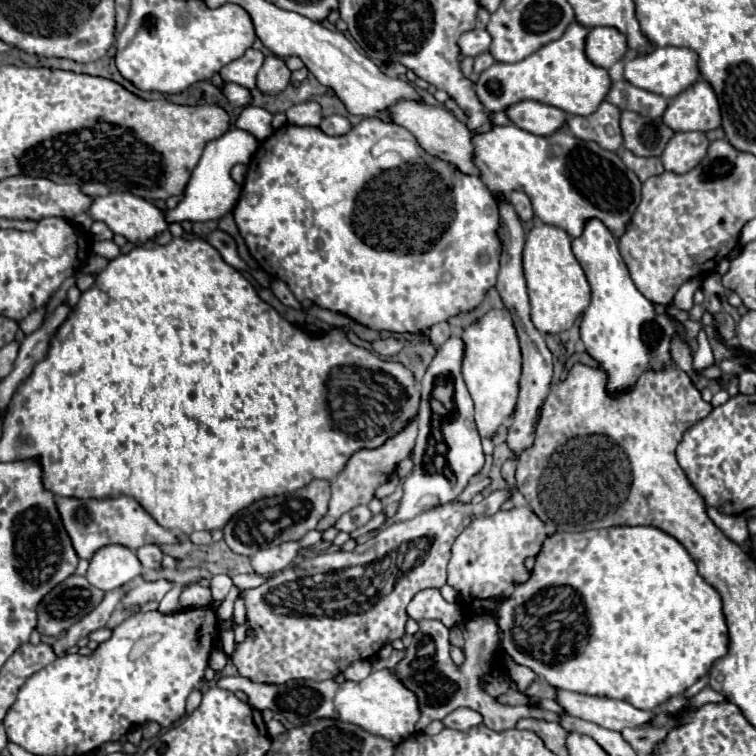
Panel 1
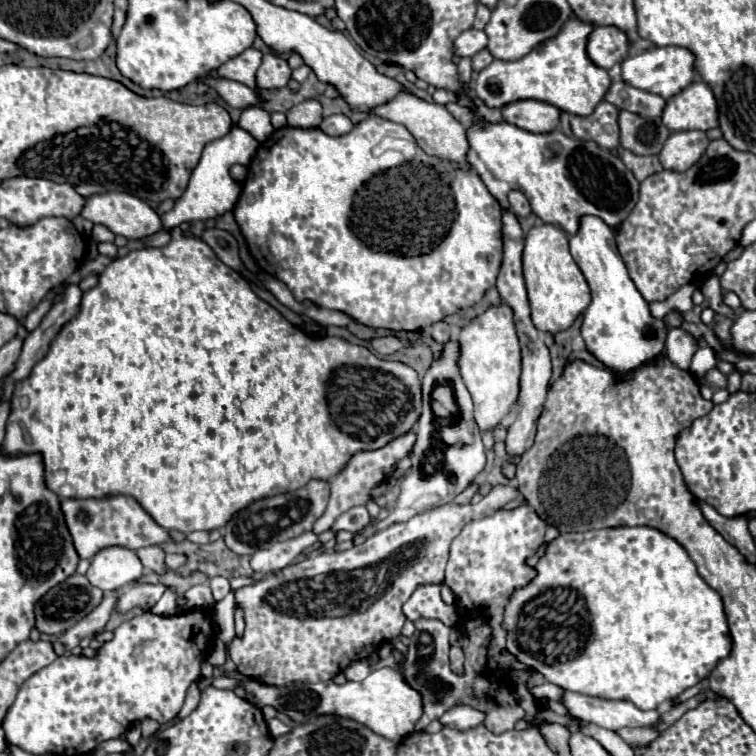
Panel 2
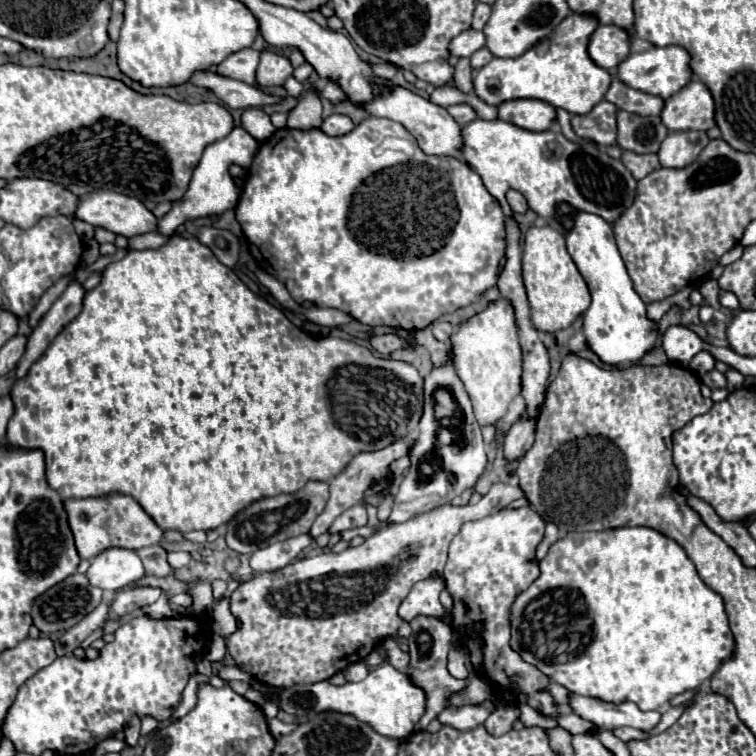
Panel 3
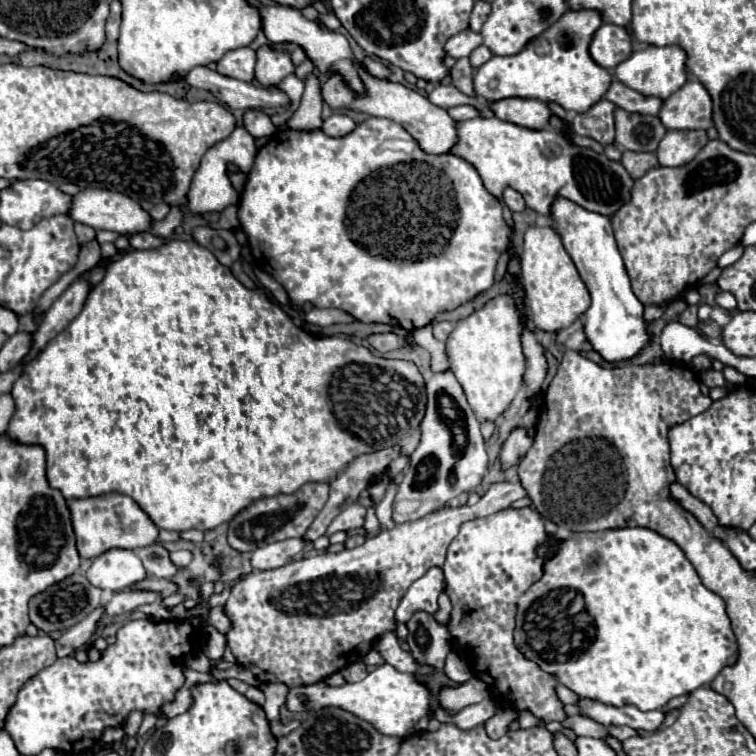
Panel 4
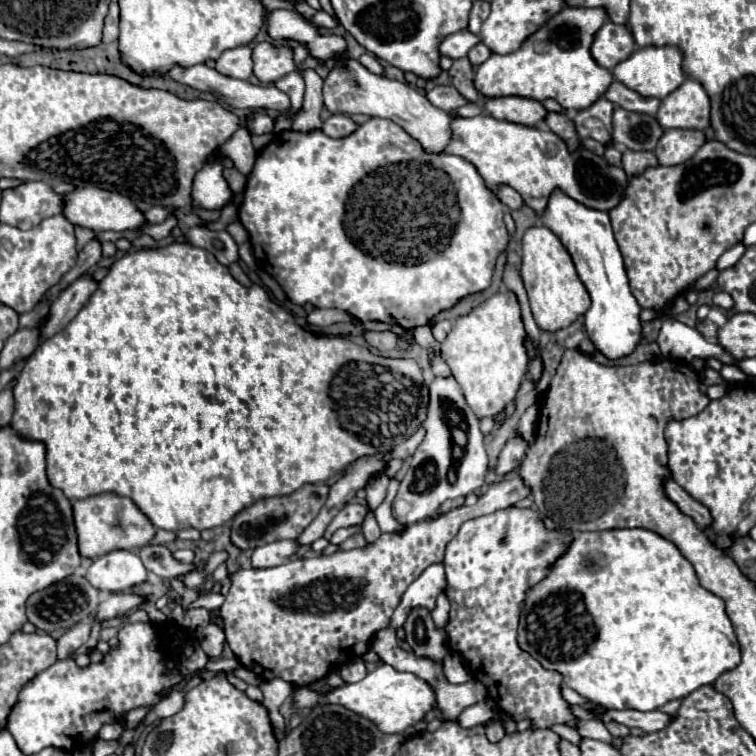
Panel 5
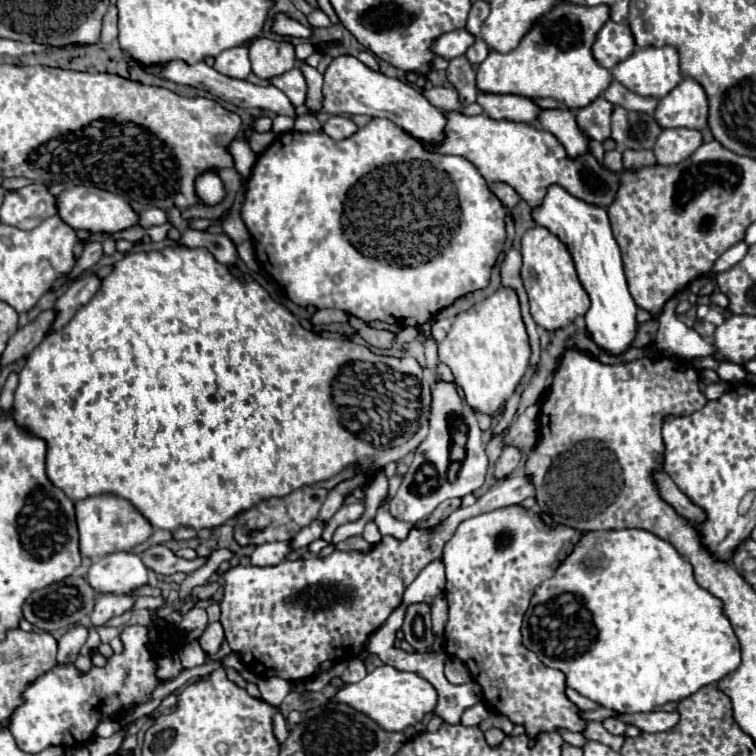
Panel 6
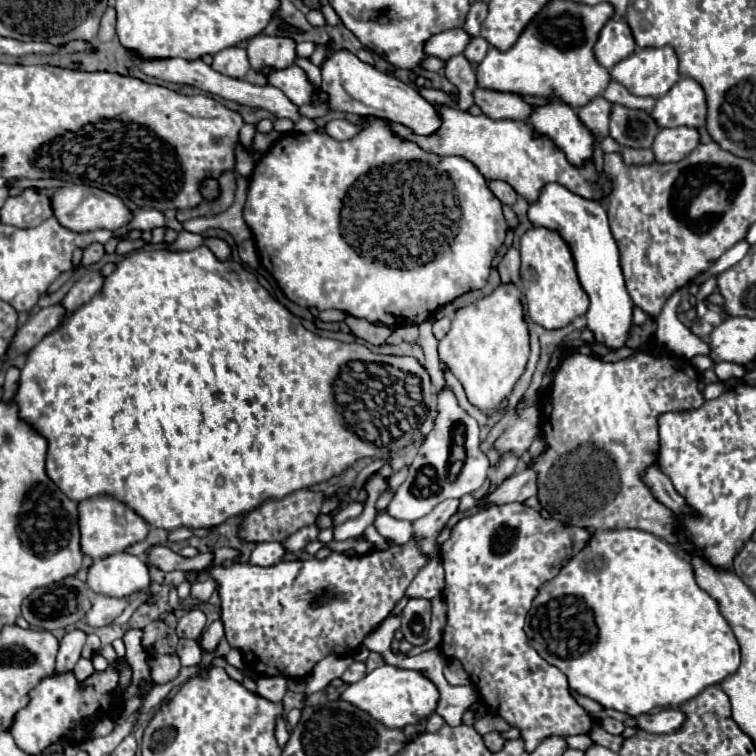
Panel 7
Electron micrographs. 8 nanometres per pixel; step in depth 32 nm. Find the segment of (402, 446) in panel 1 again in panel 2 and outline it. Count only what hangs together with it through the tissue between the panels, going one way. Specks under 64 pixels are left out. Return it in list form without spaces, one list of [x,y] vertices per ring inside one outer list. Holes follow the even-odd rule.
[[[408,432],[408,434],[404,434],[404,436],[396,438],[396,440],[392,440],[388,446],[384,446],[384,448],[380,448],[380,450],[368,450],[368,452],[358,452],[358,454],[354,454],[352,460],[346,464],[346,468],[344,468],[338,476],[334,476],[334,478],[330,480],[330,502],[328,502],[328,506],[326,506],[324,516],[320,516],[320,520],[316,520],[312,532],[314,532],[314,534],[322,534],[322,532],[326,532],[326,530],[334,524],[334,520],[336,520],[340,514],[344,514],[344,512],[350,510],[352,506],[368,504],[368,500],[370,500],[370,490],[374,490],[378,484],[382,484],[384,480],[390,478],[390,474],[392,474],[392,464],[394,464],[396,460],[400,460],[400,458],[404,458],[404,456],[410,454],[410,450],[412,450],[412,446],[414,446],[414,440],[416,440],[414,432]]]

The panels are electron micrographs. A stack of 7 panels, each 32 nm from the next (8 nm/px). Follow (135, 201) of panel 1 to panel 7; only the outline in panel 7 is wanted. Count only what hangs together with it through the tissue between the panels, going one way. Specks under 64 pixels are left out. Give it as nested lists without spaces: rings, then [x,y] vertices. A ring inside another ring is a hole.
[[[84,184],[64,186],[64,188],[58,188],[50,196],[50,200],[52,200],[54,218],[72,232],[88,232],[88,230],[100,230],[100,228],[116,230],[116,228],[128,224],[132,218],[130,210],[124,206],[124,202],[118,196],[108,194],[94,186],[84,186]]]

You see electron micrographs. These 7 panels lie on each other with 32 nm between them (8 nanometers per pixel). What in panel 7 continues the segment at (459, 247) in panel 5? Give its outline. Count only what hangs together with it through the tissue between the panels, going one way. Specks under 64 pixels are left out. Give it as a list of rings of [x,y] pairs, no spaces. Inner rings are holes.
[[[372,120],[370,124],[362,128],[358,136],[346,142],[332,140],[326,132],[318,132],[318,130],[308,132],[308,134],[290,132],[284,138],[280,138],[268,150],[268,154],[254,166],[250,188],[248,188],[248,200],[244,206],[244,220],[256,238],[256,248],[260,250],[260,260],[264,268],[276,278],[278,286],[282,288],[288,300],[304,308],[318,308],[318,310],[336,308],[350,316],[366,318],[370,322],[382,322],[382,324],[390,324],[390,314],[402,318],[406,324],[420,324],[428,320],[432,312],[438,310],[440,306],[452,302],[454,298],[470,290],[482,288],[488,280],[492,258],[496,256],[498,248],[502,246],[506,238],[506,222],[502,216],[502,204],[490,192],[484,176],[478,172],[478,168],[472,162],[458,156],[440,158],[436,154],[424,152],[420,146],[412,142],[402,142],[390,132],[390,128],[382,120]],[[418,250],[442,250],[442,252],[436,254],[434,260],[418,266]]]

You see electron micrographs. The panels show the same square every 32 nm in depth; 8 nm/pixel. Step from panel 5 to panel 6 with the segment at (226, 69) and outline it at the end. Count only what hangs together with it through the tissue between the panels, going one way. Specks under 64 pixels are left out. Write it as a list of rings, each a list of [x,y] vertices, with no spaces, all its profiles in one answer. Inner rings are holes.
[[[236,46],[220,52],[214,58],[214,68],[230,78],[246,78],[252,72],[250,58],[248,58],[248,48],[246,46]]]

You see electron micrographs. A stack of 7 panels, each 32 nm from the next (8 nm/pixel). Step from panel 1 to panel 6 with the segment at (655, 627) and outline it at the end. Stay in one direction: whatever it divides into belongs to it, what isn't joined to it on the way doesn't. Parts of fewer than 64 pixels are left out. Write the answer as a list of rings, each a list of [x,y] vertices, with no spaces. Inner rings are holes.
[[[646,530],[586,532],[584,538],[578,542],[578,546],[574,548],[574,552],[556,570],[556,574],[552,578],[548,578],[546,582],[542,582],[540,588],[536,588],[530,608],[526,612],[524,624],[522,624],[522,636],[524,636],[524,646],[534,650],[546,666],[556,668],[566,674],[566,684],[570,688],[574,688],[582,696],[598,702],[604,708],[612,708],[616,712],[630,712],[630,714],[652,712],[654,708],[660,708],[668,702],[682,702],[684,698],[698,692],[702,686],[722,680],[726,674],[734,672],[740,664],[740,644],[738,644],[738,638],[734,636],[734,630],[732,630],[728,618],[722,614],[722,602],[718,598],[714,598],[708,590],[704,590],[696,584],[692,564],[686,562],[670,542],[666,542]]]

